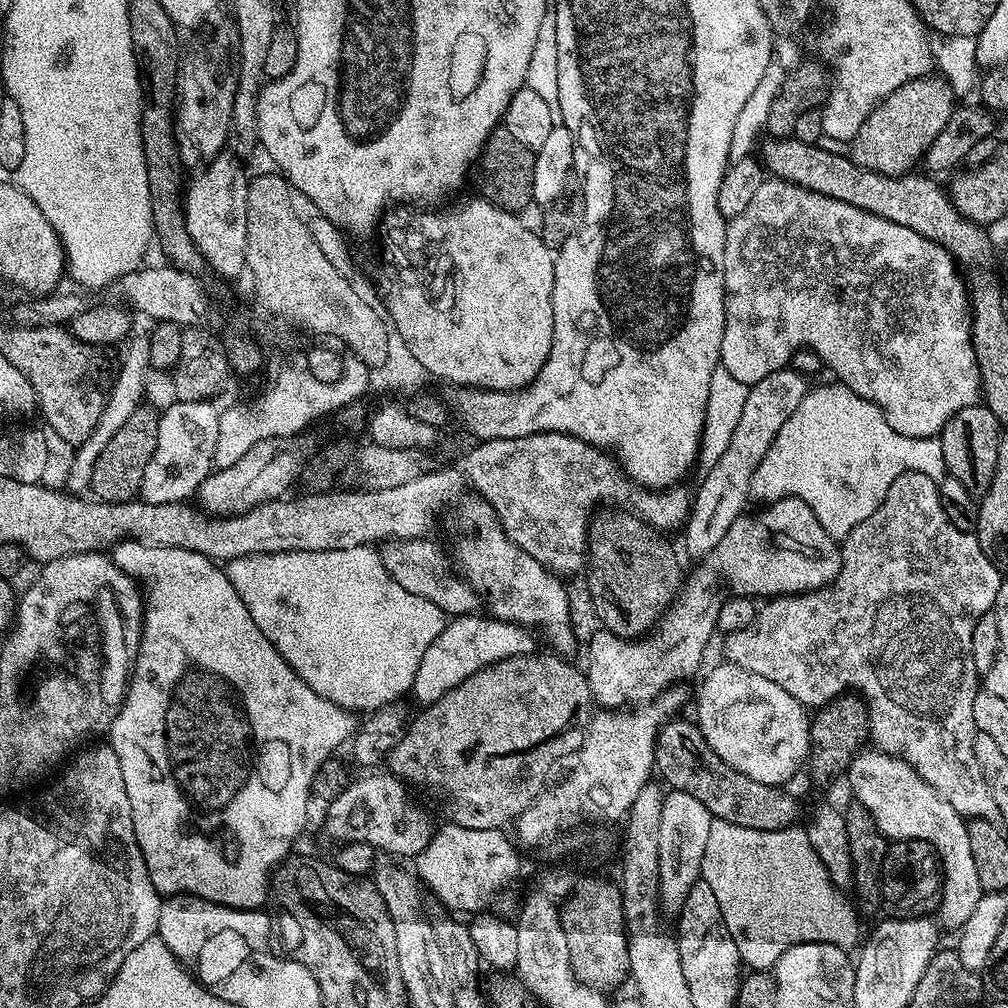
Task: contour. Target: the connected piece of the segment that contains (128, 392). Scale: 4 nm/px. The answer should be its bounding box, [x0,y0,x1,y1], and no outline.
[63,338,151,494]

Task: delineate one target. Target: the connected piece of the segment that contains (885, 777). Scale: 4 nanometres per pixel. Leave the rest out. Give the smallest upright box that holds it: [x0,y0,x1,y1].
[846,750,982,928]

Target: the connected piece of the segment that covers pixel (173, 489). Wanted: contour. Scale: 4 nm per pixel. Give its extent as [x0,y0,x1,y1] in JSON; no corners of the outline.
[140,400,221,505]

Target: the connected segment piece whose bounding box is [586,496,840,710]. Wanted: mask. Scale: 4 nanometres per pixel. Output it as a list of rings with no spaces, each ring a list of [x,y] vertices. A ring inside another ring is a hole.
[[[791,496],[773,500],[761,508],[764,508],[761,512],[749,511],[735,520],[730,530],[726,530],[726,538],[722,538],[722,542],[718,542],[718,546],[714,546],[714,550],[710,550],[697,563],[700,565],[689,576],[687,573],[680,593],[647,638],[624,640],[607,630],[599,630],[600,632],[593,634],[592,641],[588,644],[588,668],[586,667],[593,701],[600,700],[603,709],[620,710],[625,706],[655,701],[657,696],[671,689],[679,681],[676,679],[683,674],[684,668],[696,668],[703,662],[704,651],[707,650],[712,635],[717,635],[722,606],[731,596],[798,596],[802,592],[817,592],[836,581],[840,573],[840,544],[830,534],[826,534],[826,530],[822,530],[822,522],[814,518],[814,510],[810,510],[806,502]]]

